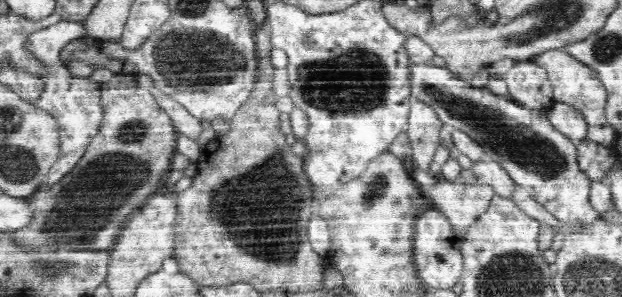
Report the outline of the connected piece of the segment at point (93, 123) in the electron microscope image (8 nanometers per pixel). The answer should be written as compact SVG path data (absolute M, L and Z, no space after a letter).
M61 21L49 28L33 33L25 42L25 49L41 64L40 79L44 90L37 98L37 106L55 117L60 126L60 157L53 162L47 174L47 184L56 184L62 176L66 176L84 157L92 138L96 136L104 110L100 108L101 84L92 78L73 78L66 65L60 61L59 53L70 43L87 36L82 23Z

